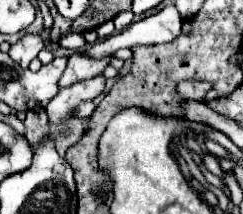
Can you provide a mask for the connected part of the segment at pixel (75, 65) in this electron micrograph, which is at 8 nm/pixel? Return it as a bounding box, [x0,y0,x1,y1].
[60,52,112,88]

